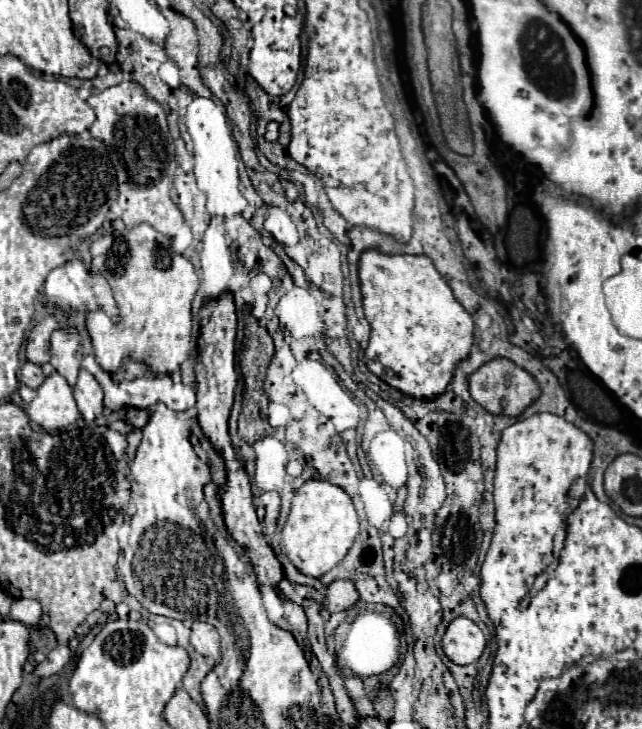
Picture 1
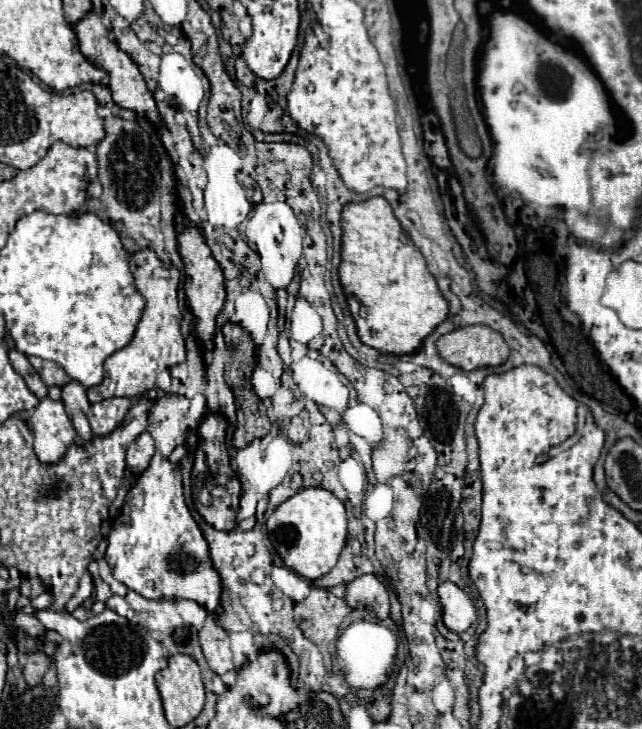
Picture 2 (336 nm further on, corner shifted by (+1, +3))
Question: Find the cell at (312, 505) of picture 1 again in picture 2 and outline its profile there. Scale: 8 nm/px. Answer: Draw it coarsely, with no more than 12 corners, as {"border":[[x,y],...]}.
{"border":[[323,487],[267,519],[283,563],[315,581],[347,543],[347,513]]}

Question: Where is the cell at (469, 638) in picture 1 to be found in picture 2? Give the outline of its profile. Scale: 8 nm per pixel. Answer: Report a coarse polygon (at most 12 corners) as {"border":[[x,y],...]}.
{"border":[[453,583],[439,585],[443,623],[461,635],[477,619],[471,599]]}

